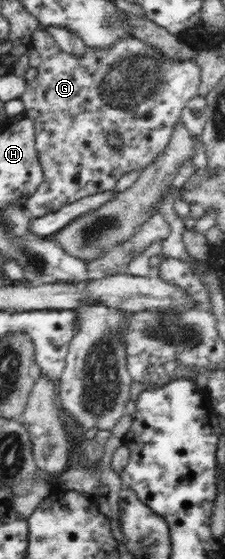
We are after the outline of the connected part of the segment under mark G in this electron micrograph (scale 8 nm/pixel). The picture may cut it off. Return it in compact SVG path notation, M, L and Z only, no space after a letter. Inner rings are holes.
M123 36L109 48L89 47L80 55L57 52L40 62L37 70L37 76L28 82L21 98L25 114L36 126L36 149L43 172L41 186L25 202L25 209L33 219L54 213L86 196L110 191L122 176L142 170L155 161L167 148L185 104L198 96L201 82L201 67L194 58L189 61L169 59L163 52L132 36ZM110 135L119 135L119 148L109 144Z

